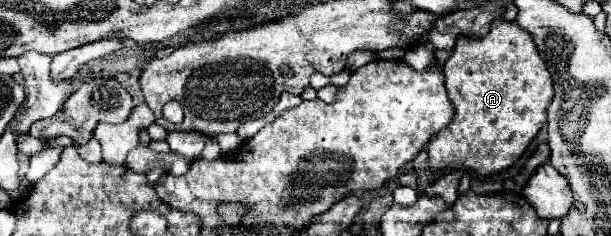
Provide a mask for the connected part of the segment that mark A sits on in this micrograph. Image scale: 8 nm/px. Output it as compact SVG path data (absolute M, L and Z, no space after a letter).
M500 18L492 22L492 30L484 38L458 36L454 50L444 64L444 76L448 98L454 104L454 118L428 142L428 166L432 170L464 168L474 170L480 176L510 168L524 154L538 130L546 124L546 110L554 98L550 72L536 50L532 34L524 32L524 28L520 28L516 22Z

